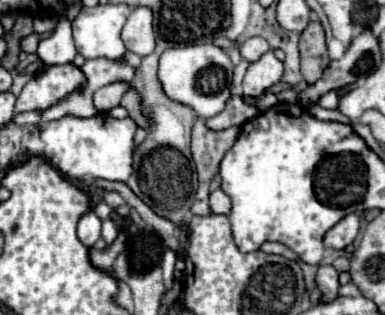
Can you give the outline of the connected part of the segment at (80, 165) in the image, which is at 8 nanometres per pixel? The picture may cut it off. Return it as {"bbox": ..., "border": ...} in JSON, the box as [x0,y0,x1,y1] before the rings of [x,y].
{"bbox":[41,114,137,180],"border":[[[99,114],[95,118],[73,118],[65,116],[61,120],[49,122],[41,130],[41,140],[45,142],[43,156],[53,162],[63,174],[79,180],[121,180],[133,174],[133,156],[137,144],[133,140],[137,124],[131,118],[115,120],[109,114]]]}

